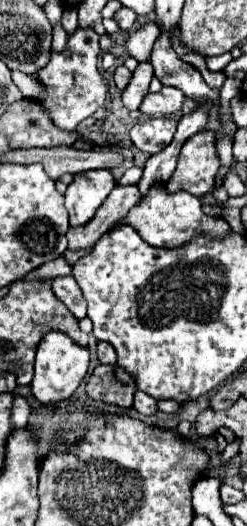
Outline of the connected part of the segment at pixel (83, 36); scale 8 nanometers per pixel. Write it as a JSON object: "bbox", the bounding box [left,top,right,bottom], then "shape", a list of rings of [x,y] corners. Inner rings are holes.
{"bbox":[34,28,106,132],"shape":[[[76,28],[74,34],[68,36],[68,44],[62,52],[52,50],[50,62],[40,68],[34,78],[46,88],[46,94],[36,98],[36,102],[50,114],[50,120],[68,132],[74,132],[76,126],[94,114],[106,98],[106,84],[100,80],[98,72],[98,56],[100,56],[100,46],[98,46],[98,34],[92,28]]]}

